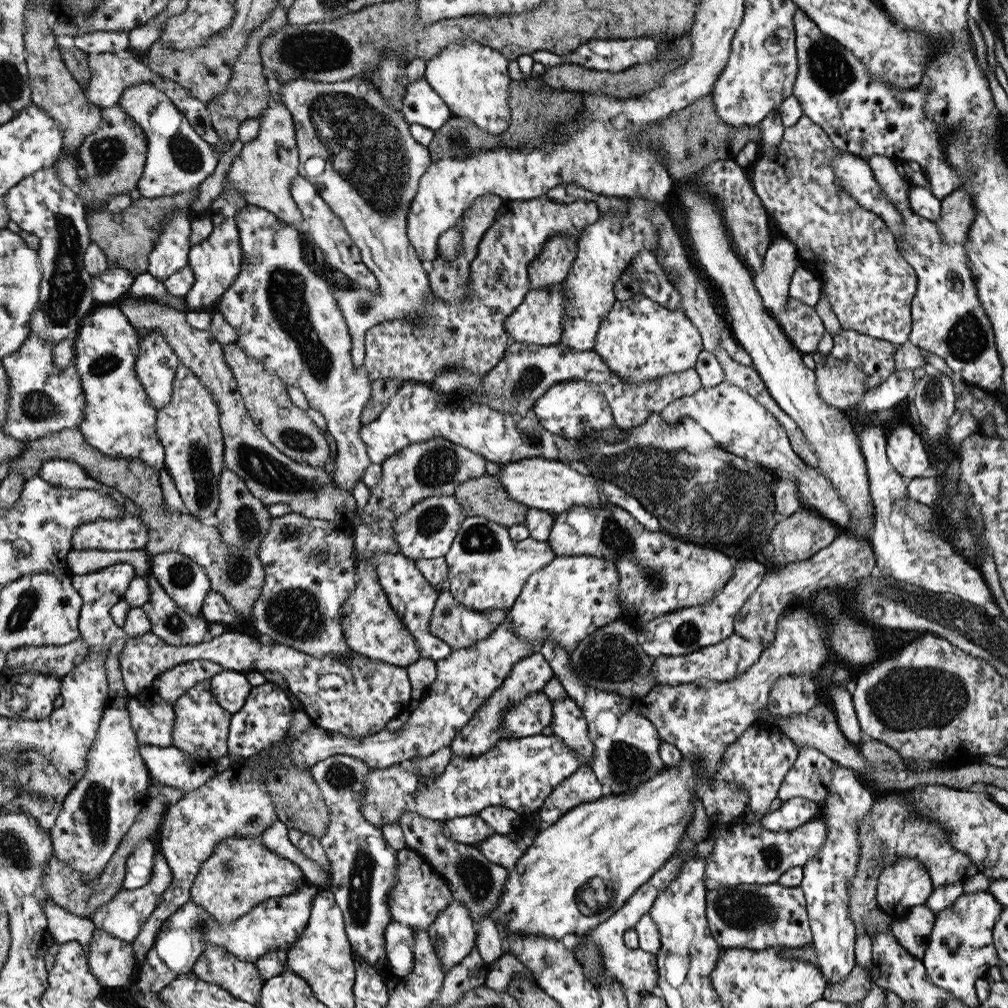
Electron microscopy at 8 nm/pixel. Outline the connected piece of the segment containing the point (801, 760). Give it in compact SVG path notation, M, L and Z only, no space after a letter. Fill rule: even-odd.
M813 746L799 748L799 756L787 770L777 798L781 802L789 798L809 798L811 802L825 802L833 778L833 768L839 764L827 758Z

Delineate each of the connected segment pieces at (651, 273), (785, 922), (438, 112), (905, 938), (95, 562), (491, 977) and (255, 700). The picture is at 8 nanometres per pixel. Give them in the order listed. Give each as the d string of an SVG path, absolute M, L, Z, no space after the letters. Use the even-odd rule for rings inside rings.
M653 252L637 254L629 262L627 268L631 268L637 274L637 278L641 280L641 286L643 286L641 296L645 296L649 300L657 300L657 304L661 304L661 308L665 308L665 310L685 314L681 308L679 290L667 280L667 274L663 272L663 268L659 268Z
M777 884L769 886L719 886L709 890L705 896L705 918L711 936L717 940L721 948L749 948L749 950L765 950L769 946L807 946L813 934L809 934L809 916L807 902L801 888L787 888Z
M425 76L407 84L407 94L403 96L399 114L403 114L407 124L419 124L433 132L445 126L453 118L453 110L431 88Z
M925 904L915 906L907 912L907 916L891 922L893 936L915 958L923 958L927 944L929 944L933 924L935 924L935 916L937 914L933 914Z
M71 550L65 556L67 562L67 570L75 576L83 576L83 574L91 574L97 572L101 568L113 566L113 564L121 564L121 562L129 562L131 566L135 566L137 576L147 576L149 574L149 554L145 550L131 550L131 552L123 552L123 550Z
M509 952L509 954L503 954L499 960L495 960L493 964L489 964L485 986L497 992L509 992L509 986L515 978L525 978L527 982L537 986L537 980L533 972L525 966L525 962L521 962L517 956Z
M261 684L257 688L253 688L245 700L245 706L235 712L231 716L231 724L229 724L229 738L227 738L227 750L229 756L241 756L241 760L251 758L255 754L259 754L261 750L273 746L275 742L279 742L281 738L285 738L291 720L295 714L295 706L289 702L287 694L275 686L275 684Z

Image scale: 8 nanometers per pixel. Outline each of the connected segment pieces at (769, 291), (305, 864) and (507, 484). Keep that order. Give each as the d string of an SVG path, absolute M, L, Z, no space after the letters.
M779 238L769 244L761 272L755 276L755 286L761 292L761 300L765 300L765 308L775 316L785 314L787 310L789 282L795 268L799 268L799 256L791 242Z
M279 820L273 822L273 826L269 826L269 830L265 830L261 834L261 840L265 840L265 844L269 844L269 848L273 848L273 852L277 852L277 856L285 856L285 860L293 860L293 864L297 864L303 870L307 884L323 886L329 880L329 874L321 864L305 858L289 842L289 830Z
M523 458L519 462L501 462L499 472L495 474L503 484L505 492L511 500L525 504L529 510L545 510L549 514L563 514L573 506L597 506L597 484L595 478L579 470L577 466L569 466L559 460L549 458Z

